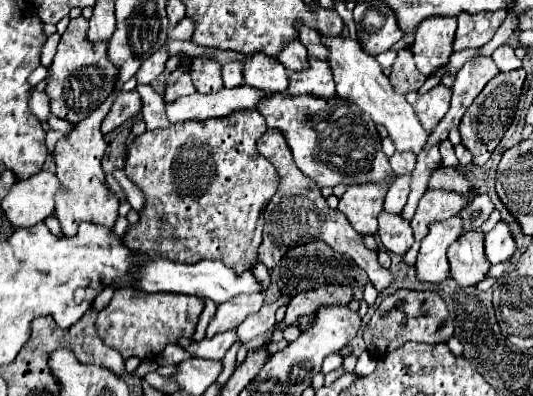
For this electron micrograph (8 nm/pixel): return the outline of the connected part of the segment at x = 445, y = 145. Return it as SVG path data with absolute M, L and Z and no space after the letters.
M443 140L439 148L441 148L443 166L457 166L457 164L459 164L459 160L457 160L457 156L455 156L455 152L453 152L453 144L451 144L449 140Z

